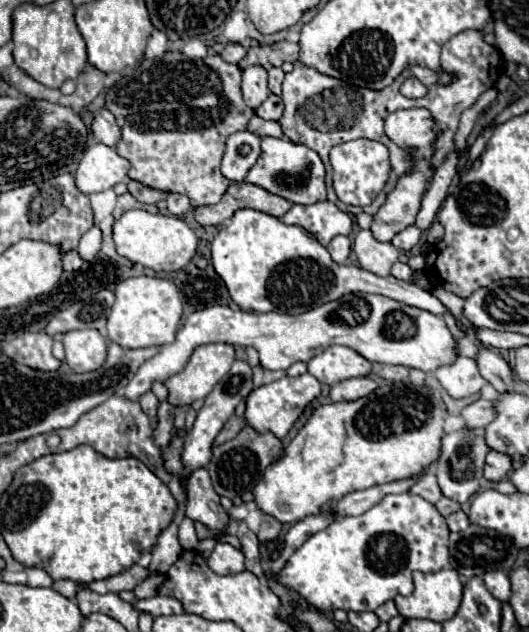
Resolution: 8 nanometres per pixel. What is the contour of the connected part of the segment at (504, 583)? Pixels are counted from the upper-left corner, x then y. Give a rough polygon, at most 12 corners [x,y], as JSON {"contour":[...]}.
{"contour":[[502,570],[484,574],[486,588],[500,602],[512,596],[510,578]]}

